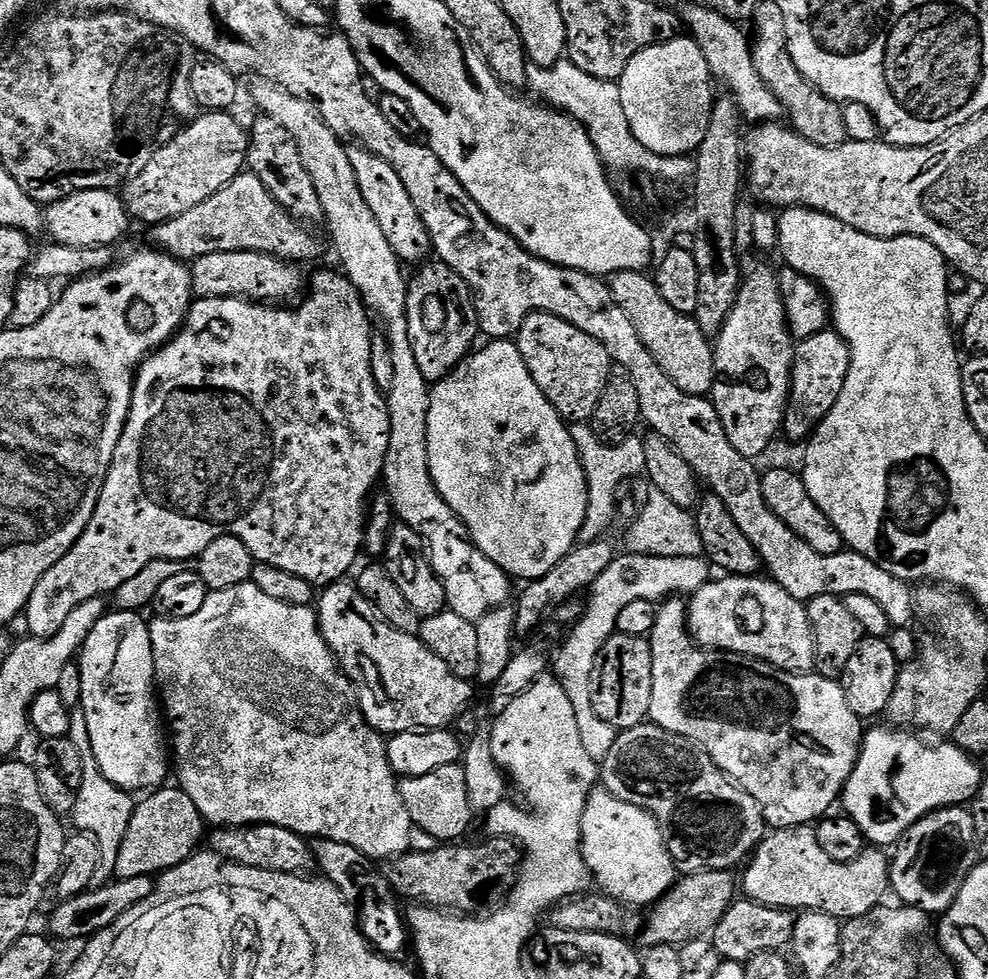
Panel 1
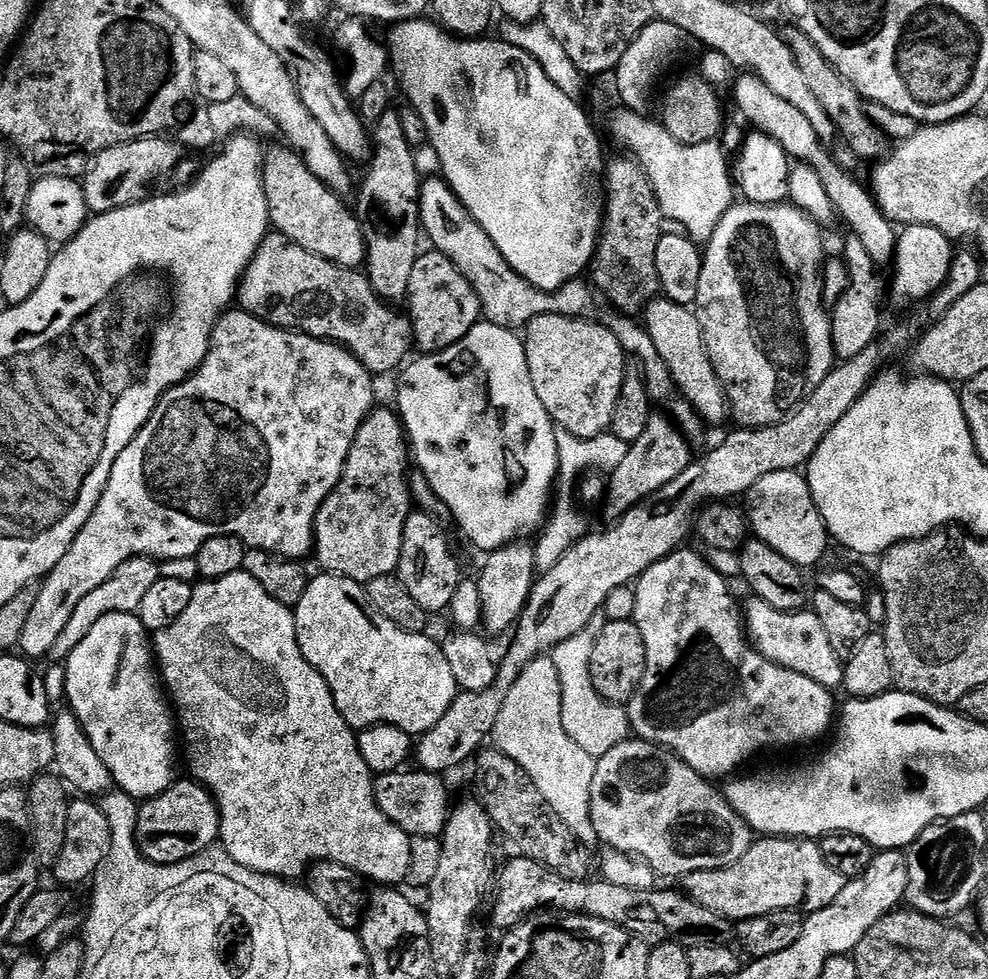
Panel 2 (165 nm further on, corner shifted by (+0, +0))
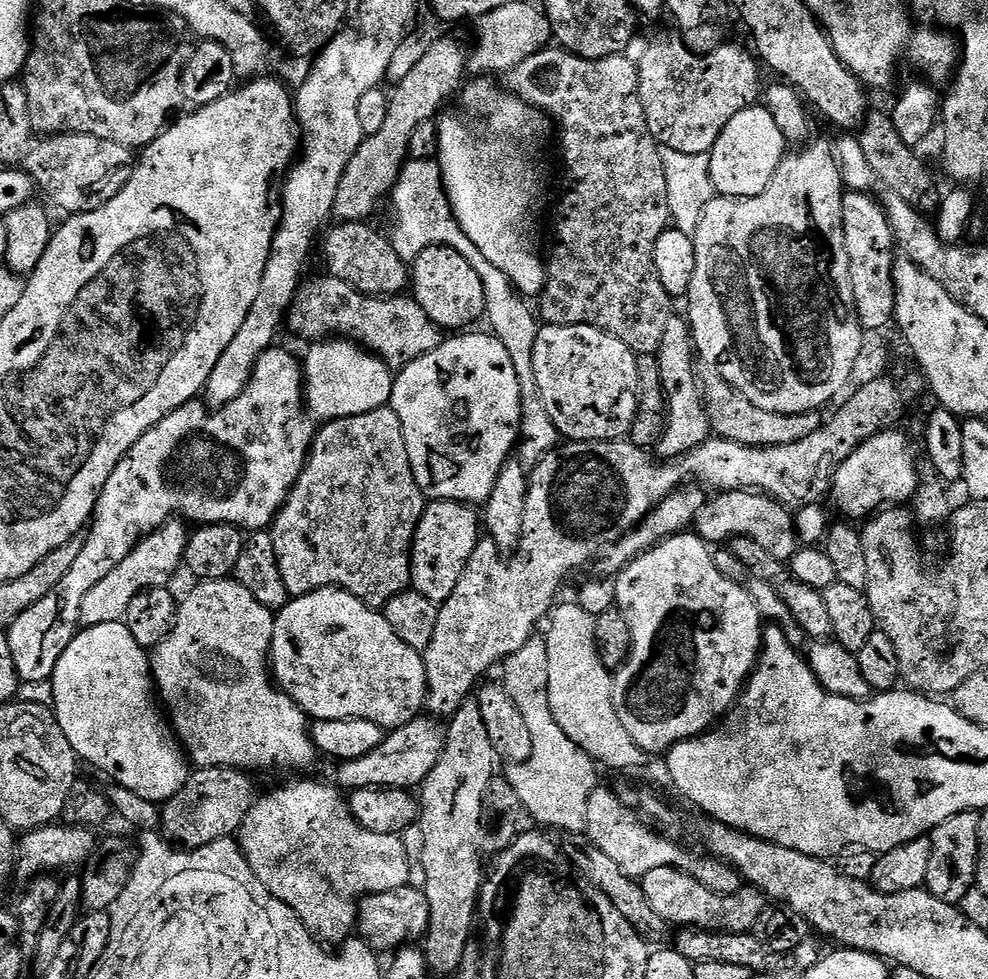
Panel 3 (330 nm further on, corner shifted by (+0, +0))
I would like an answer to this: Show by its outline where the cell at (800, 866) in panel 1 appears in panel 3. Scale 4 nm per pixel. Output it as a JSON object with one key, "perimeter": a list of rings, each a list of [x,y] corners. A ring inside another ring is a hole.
{"perimeter":[[[659,868],[650,870],[642,877],[644,893],[651,908],[666,922],[680,928],[705,928],[711,932],[752,932],[758,918],[766,907],[763,892],[751,886],[741,887],[739,892],[723,896],[710,890],[698,878],[679,868]]]}

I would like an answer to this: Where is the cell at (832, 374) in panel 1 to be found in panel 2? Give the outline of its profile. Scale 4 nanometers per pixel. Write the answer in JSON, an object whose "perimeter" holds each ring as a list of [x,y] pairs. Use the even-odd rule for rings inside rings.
{"perimeter":[[[849,235],[847,239],[842,259],[848,268],[848,289],[846,294],[842,294],[839,302],[830,308],[832,345],[836,351],[837,361],[858,358],[858,354],[862,354],[866,346],[877,343],[882,332],[880,303],[884,300],[884,292],[886,296],[885,281],[884,284],[880,281],[881,269],[874,262],[874,258],[866,254],[866,246],[862,246],[862,242],[858,242],[858,238],[854,235]]]}

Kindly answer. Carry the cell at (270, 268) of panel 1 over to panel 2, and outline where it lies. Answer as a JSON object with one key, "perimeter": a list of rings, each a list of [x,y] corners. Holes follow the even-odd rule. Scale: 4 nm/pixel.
{"perimeter":[[[275,230],[269,231],[264,237],[244,271],[238,289],[238,304],[243,311],[265,320],[275,328],[283,328],[286,332],[301,332],[303,336],[343,345],[376,378],[387,372],[395,373],[409,359],[408,351],[414,348],[412,321],[403,311],[389,306],[374,294],[363,271],[340,268],[326,258],[318,258],[310,254],[310,250],[302,250],[302,246],[290,242],[290,238]]]}

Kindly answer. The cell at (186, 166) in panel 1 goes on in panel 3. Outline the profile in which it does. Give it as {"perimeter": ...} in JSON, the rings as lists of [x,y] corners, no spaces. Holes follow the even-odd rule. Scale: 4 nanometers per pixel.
{"perimeter":[[[81,132],[67,134],[52,134],[47,138],[40,138],[33,143],[24,159],[22,168],[27,172],[41,189],[48,191],[48,196],[64,211],[64,214],[79,214],[89,207],[88,195],[99,186],[103,180],[111,178],[115,172],[120,172],[128,163],[133,163],[133,149],[126,147],[122,142],[110,142],[106,138],[94,138]]]}

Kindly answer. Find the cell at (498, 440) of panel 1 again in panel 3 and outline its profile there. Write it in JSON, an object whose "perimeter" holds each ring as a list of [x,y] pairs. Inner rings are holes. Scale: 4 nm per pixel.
{"perimeter":[[[477,330],[467,334],[456,334],[453,340],[445,339],[430,354],[410,362],[410,366],[399,369],[392,381],[392,398],[390,406],[394,414],[398,414],[398,422],[402,422],[402,434],[406,438],[406,454],[410,454],[410,466],[414,470],[414,478],[418,486],[423,490],[425,497],[433,500],[460,500],[463,504],[480,506],[488,501],[494,484],[498,481],[499,472],[510,459],[508,451],[517,447],[520,439],[520,419],[522,418],[522,390],[518,382],[518,370],[514,370],[514,362],[510,358],[510,350],[501,342],[495,334],[483,336]]]}

